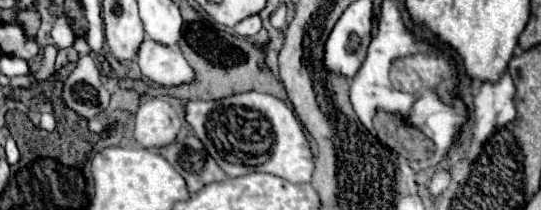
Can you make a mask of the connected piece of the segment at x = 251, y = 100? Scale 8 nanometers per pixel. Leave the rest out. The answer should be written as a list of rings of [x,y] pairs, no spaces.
[[[249,91],[219,101],[187,101],[185,119],[229,177],[263,171],[291,183],[311,181],[315,163],[303,127],[293,109],[273,95]]]

